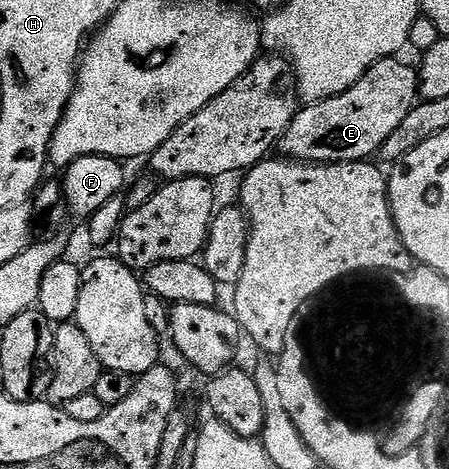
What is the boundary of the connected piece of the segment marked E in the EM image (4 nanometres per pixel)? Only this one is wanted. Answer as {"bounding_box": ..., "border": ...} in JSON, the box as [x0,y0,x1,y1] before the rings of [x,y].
{"bounding_box":[280,57,421,163],"border":[[[394,57],[379,61],[351,89],[330,99],[302,106],[281,138],[280,150],[285,150],[282,152],[298,163],[359,163],[372,160],[380,152],[387,137],[391,137],[391,133],[395,133],[395,129],[407,121],[419,102],[421,81],[418,68],[408,67],[399,60]]]}

